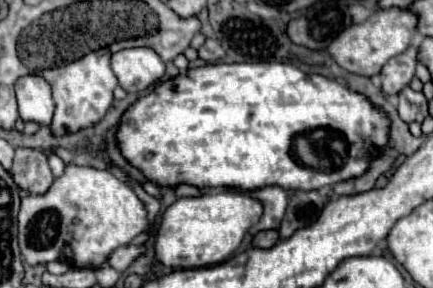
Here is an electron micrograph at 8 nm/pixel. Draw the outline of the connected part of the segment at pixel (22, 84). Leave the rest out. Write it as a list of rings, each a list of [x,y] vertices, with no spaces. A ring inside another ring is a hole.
[[[26,75],[16,81],[18,113],[24,123],[34,121],[38,125],[50,125],[54,113],[54,101],[50,85],[40,75]]]

